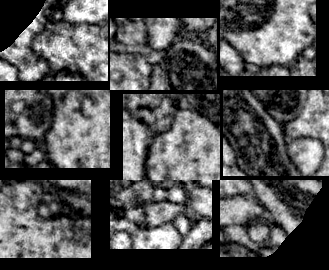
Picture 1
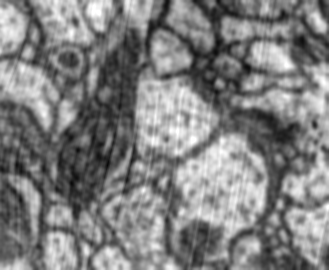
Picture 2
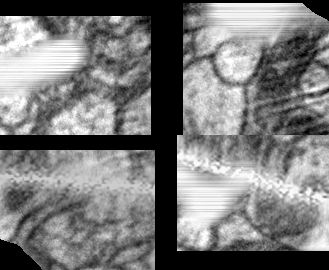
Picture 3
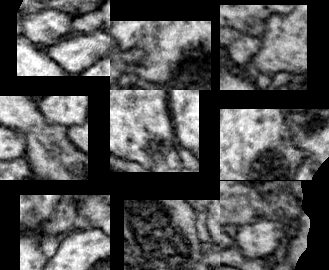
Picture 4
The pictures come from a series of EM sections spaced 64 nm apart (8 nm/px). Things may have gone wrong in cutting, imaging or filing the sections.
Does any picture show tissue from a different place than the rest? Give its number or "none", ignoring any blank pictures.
none

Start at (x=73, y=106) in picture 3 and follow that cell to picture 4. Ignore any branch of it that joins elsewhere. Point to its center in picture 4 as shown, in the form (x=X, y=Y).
(x=239, y=138)

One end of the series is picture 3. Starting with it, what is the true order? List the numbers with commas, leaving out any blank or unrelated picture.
3, 1, 2, 4

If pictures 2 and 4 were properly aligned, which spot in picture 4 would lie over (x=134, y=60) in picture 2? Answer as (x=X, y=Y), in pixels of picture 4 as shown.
(x=60, y=136)

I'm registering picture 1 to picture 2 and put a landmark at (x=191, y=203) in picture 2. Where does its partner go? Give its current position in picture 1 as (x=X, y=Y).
(x=102, y=97)

